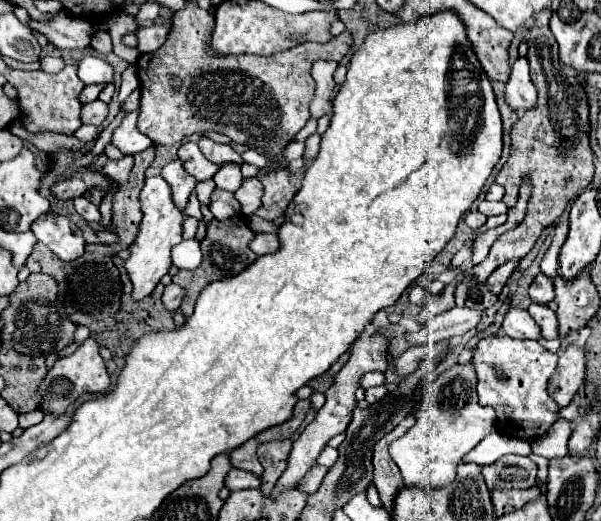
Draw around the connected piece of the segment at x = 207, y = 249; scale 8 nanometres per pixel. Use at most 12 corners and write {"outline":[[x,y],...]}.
{"outline":[[238,214],[212,220],[200,242],[202,264],[172,280],[186,288],[190,318],[200,292],[240,274],[258,256],[254,232]]}

